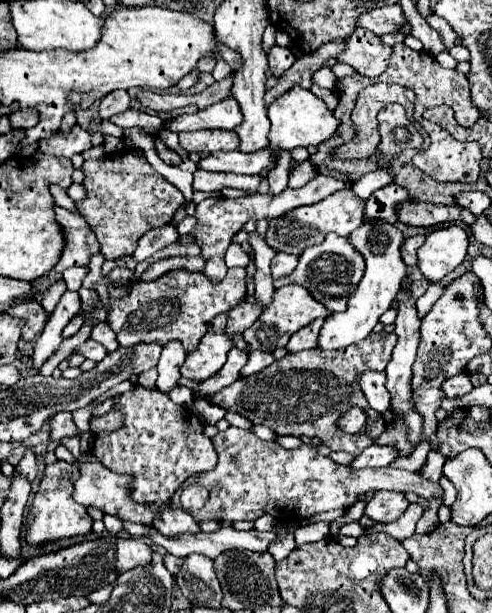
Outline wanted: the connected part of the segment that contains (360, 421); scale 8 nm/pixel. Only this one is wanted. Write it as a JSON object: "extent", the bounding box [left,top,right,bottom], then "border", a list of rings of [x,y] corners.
{"extent":[336,407,366,435],"border":[[[350,407],[344,415],[340,415],[336,425],[348,435],[364,435],[366,433],[366,413],[360,407]]]}

